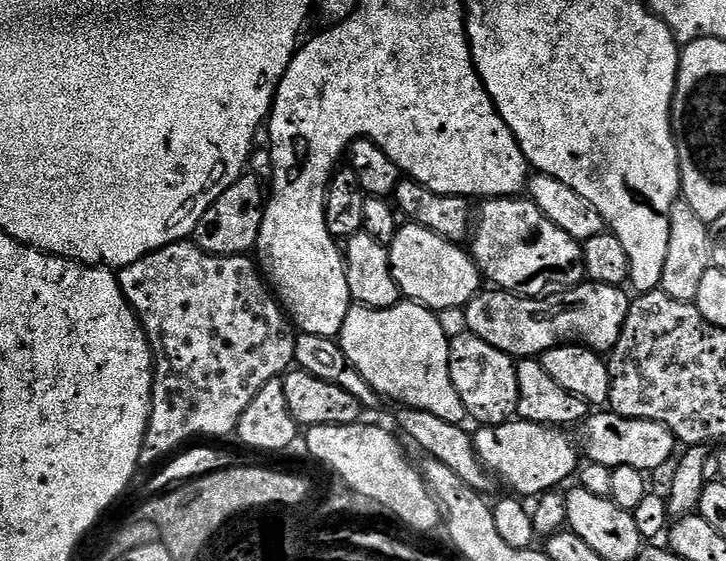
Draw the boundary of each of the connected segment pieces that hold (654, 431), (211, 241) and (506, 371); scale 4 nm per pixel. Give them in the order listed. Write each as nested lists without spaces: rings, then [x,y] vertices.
[[[605,412],[606,414],[596,414],[593,413],[592,415],[589,415],[588,419],[584,422],[584,448],[582,444],[582,450],[584,453],[584,450],[588,457],[586,457],[591,463],[602,465],[604,467],[608,467],[610,469],[614,468],[621,468],[622,466],[631,466],[638,470],[639,472],[645,473],[645,474],[651,474],[656,468],[659,466],[662,466],[662,464],[666,464],[670,462],[673,459],[673,452],[675,448],[678,448],[678,441],[676,437],[673,435],[672,431],[669,430],[668,427],[662,426],[661,423],[656,422],[650,422],[649,420],[644,419],[625,419],[624,417],[613,413],[613,412]]]
[[[245,174],[237,178],[230,186],[230,190],[225,190],[222,198],[202,214],[198,226],[192,231],[191,239],[196,247],[209,256],[242,256],[251,253],[258,242],[258,234],[262,230],[262,218],[264,217],[264,205],[266,203],[266,188],[260,185],[260,180],[251,174]]]
[[[473,332],[458,334],[458,338],[448,342],[448,365],[450,366],[450,382],[454,382],[454,390],[458,390],[458,398],[462,398],[462,406],[469,417],[472,416],[480,426],[506,424],[516,416],[518,406],[518,382],[516,381],[517,361],[502,350],[490,346],[490,342],[482,342]]]

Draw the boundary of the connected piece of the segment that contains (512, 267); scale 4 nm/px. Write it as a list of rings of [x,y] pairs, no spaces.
[[[488,198],[474,216],[474,227],[470,232],[470,255],[480,269],[480,275],[489,285],[497,289],[514,292],[521,296],[540,298],[549,290],[575,288],[585,283],[584,249],[581,241],[570,238],[566,230],[558,230],[542,210],[528,198]]]

